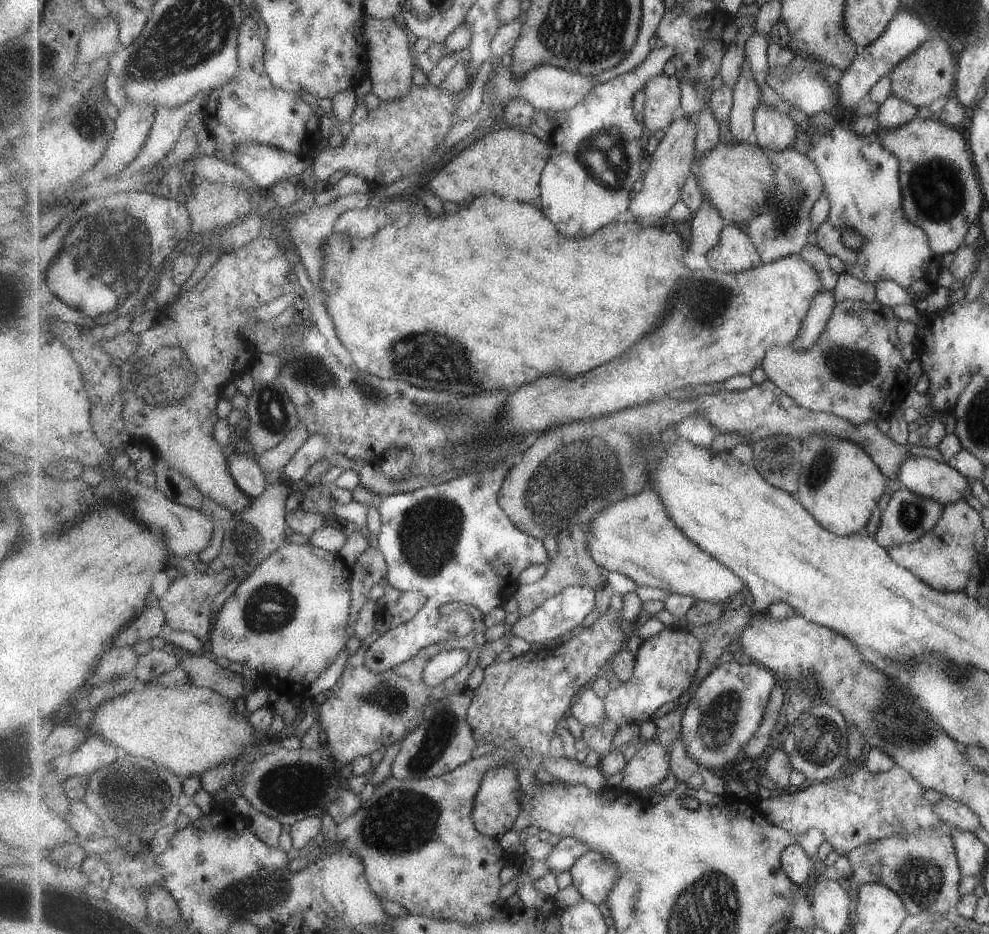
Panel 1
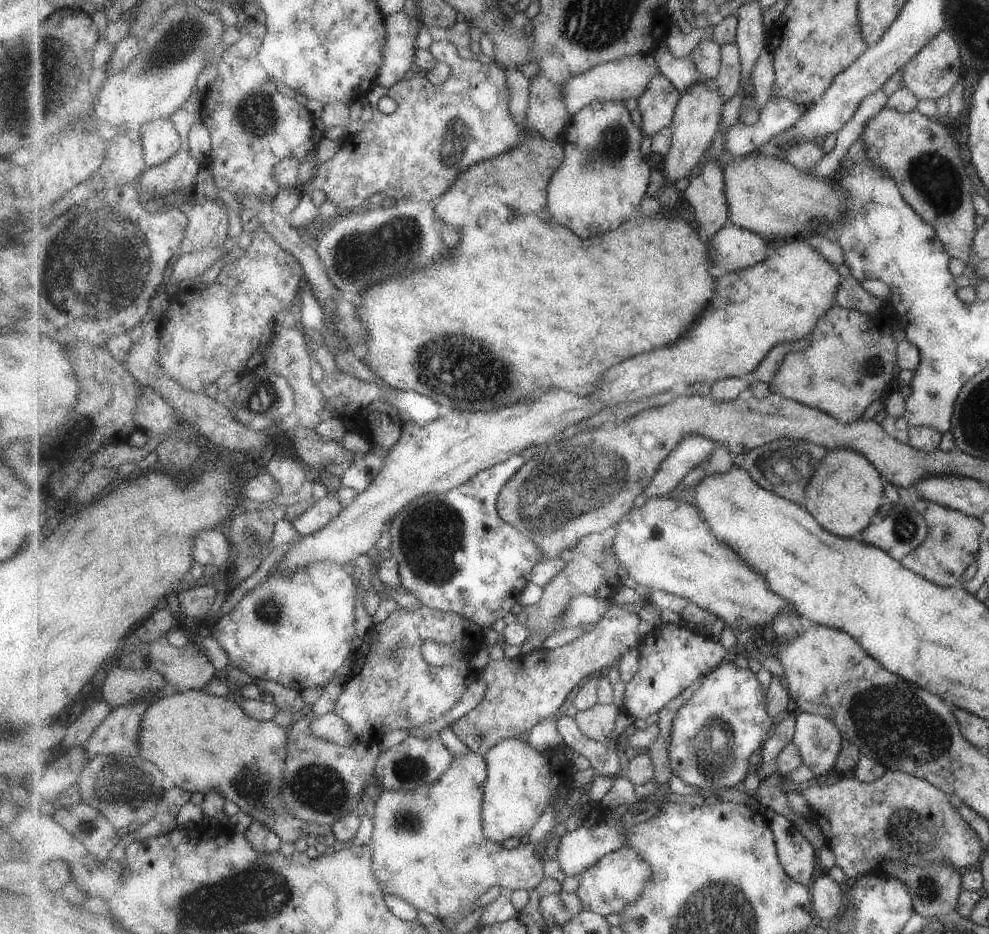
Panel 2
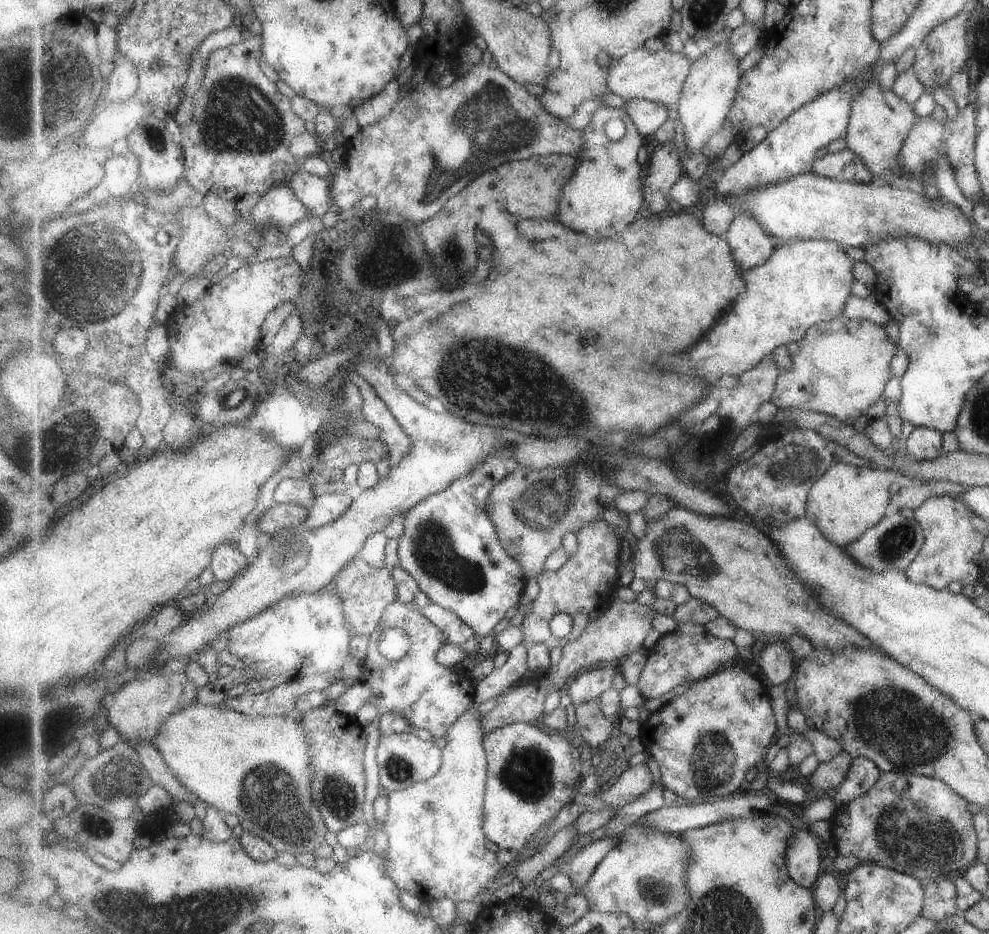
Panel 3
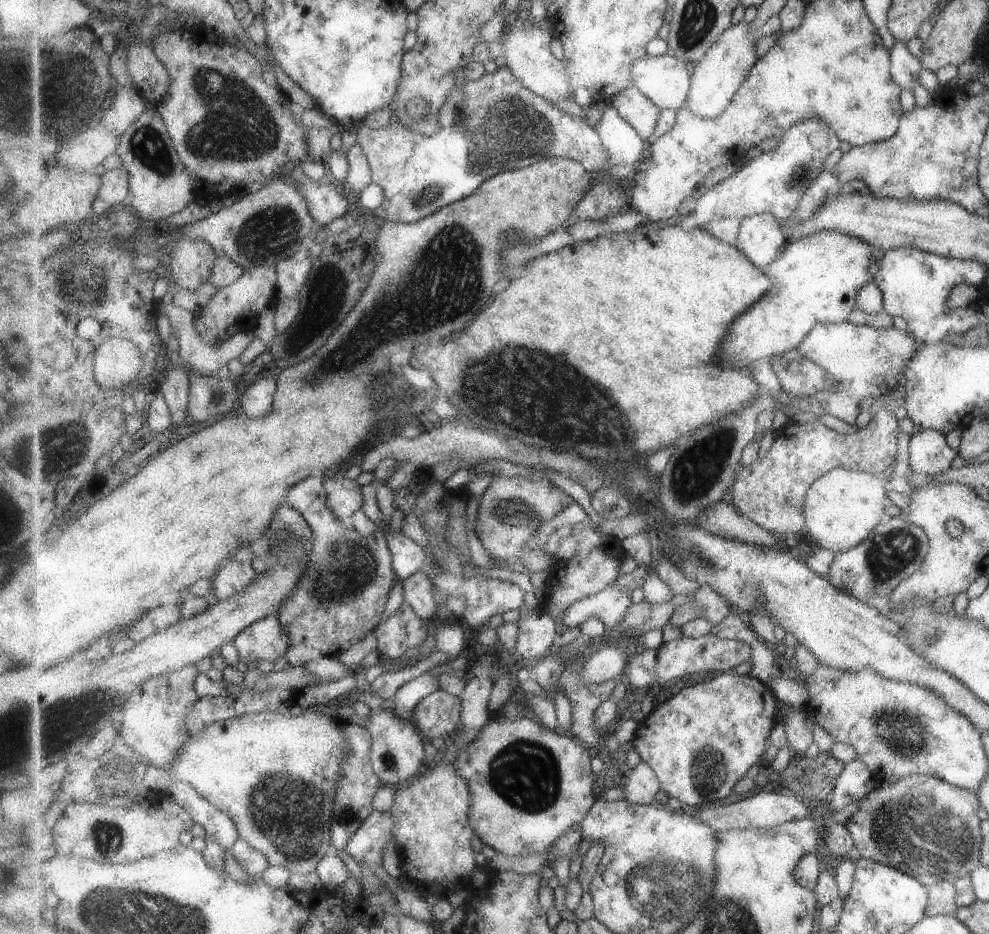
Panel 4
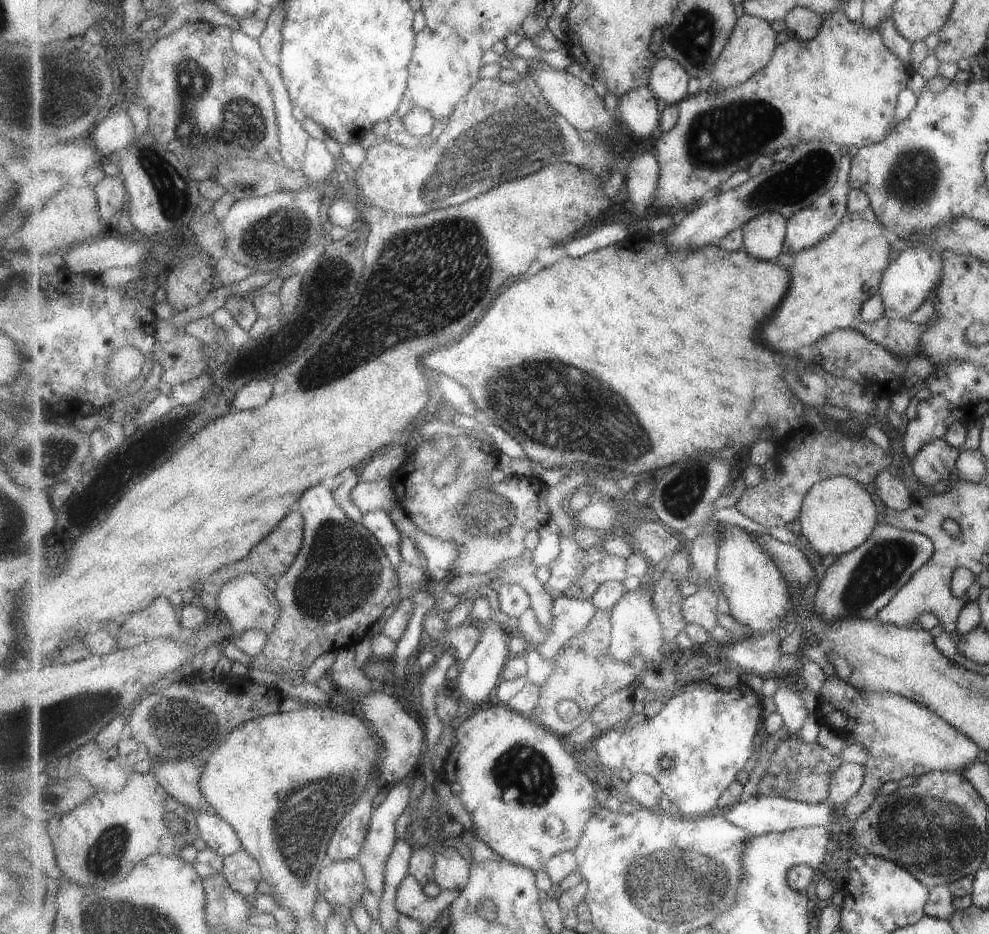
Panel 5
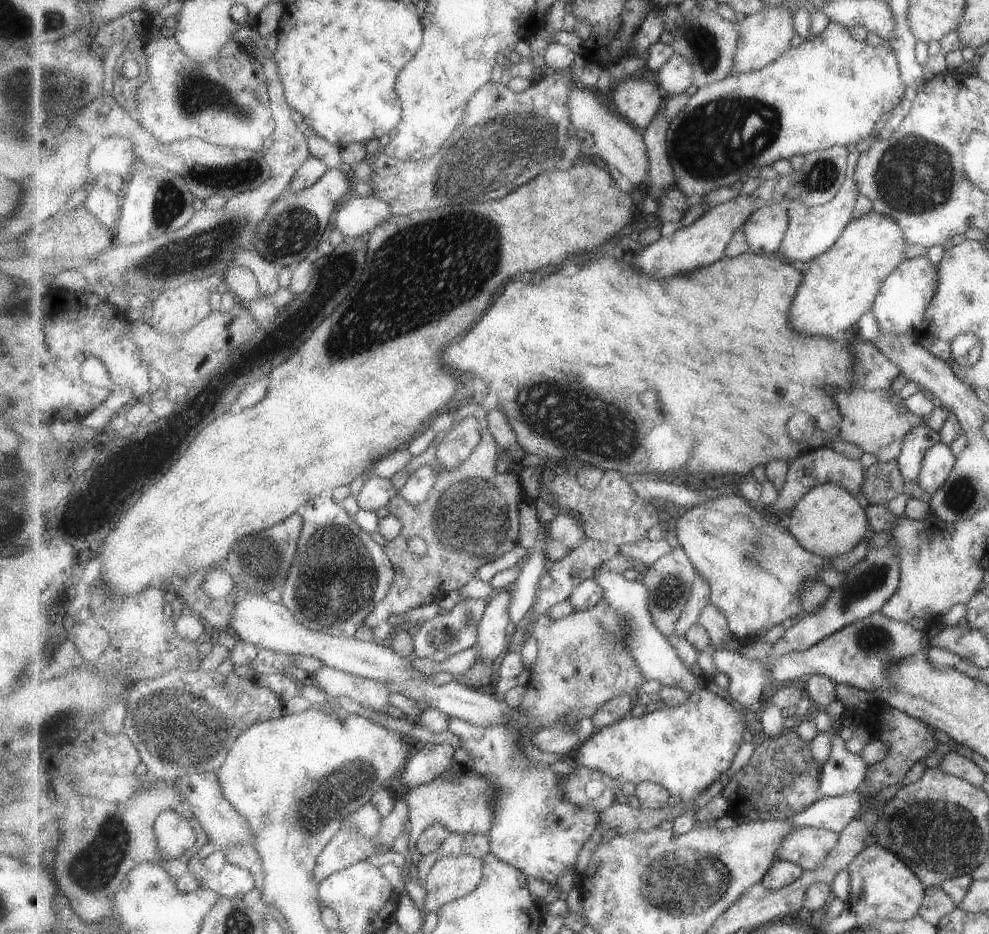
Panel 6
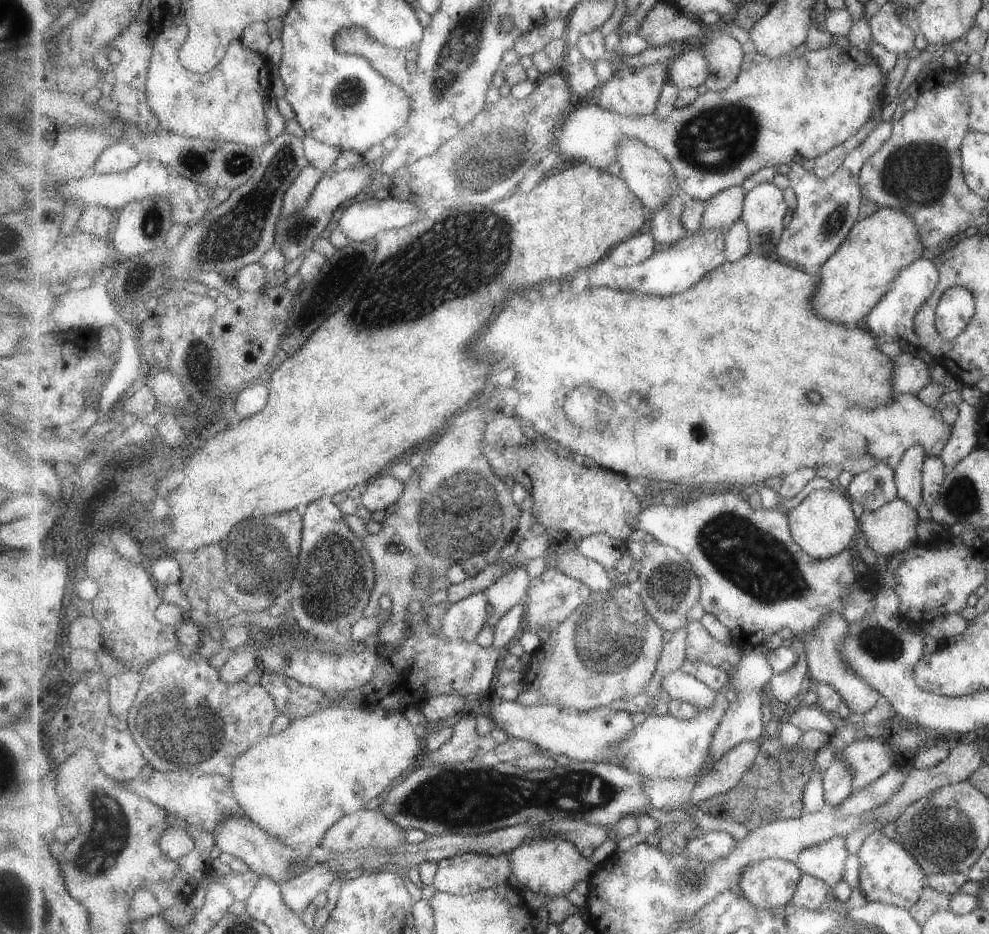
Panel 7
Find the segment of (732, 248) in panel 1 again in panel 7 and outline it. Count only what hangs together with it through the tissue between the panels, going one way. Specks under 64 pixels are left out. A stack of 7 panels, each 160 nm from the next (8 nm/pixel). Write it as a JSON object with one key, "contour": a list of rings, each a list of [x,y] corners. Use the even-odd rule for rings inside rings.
{"contour":[[[762,182],[749,191],[742,219],[750,232],[751,253],[774,257],[789,218],[785,192],[777,184]]]}

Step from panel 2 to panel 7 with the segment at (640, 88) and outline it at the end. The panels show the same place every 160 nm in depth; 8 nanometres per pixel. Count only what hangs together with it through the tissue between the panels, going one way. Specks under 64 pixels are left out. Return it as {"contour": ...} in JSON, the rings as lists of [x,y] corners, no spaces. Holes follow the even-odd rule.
{"contour":[[[695,48],[670,62],[670,80],[682,89],[697,89],[710,75],[708,60],[701,48]]]}

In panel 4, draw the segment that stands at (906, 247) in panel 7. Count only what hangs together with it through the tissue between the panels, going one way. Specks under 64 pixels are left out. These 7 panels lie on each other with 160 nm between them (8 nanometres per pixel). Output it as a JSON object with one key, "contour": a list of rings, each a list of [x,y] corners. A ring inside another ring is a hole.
{"contour":[[[821,231],[809,237],[790,240],[784,251],[771,264],[762,268],[764,273],[775,280],[773,288],[765,295],[765,300],[759,300],[753,308],[749,308],[749,312],[745,312],[745,316],[741,316],[741,320],[737,320],[737,324],[733,324],[733,332],[729,332],[725,348],[721,348],[721,364],[734,369],[749,367],[756,360],[797,349],[819,323],[847,321],[857,309],[860,290],[873,282],[869,266],[873,264],[875,247],[859,237],[837,231]]]}

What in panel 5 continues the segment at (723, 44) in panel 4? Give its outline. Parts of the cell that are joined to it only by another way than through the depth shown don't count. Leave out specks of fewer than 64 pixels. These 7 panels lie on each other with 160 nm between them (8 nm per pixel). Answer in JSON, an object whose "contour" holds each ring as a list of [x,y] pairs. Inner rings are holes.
{"contour":[[[747,14],[739,17],[727,46],[707,78],[709,84],[707,89],[720,91],[721,89],[743,84],[756,72],[767,67],[777,47],[780,46],[779,42],[777,42],[777,36],[779,36],[779,32],[771,26],[768,20]]]}

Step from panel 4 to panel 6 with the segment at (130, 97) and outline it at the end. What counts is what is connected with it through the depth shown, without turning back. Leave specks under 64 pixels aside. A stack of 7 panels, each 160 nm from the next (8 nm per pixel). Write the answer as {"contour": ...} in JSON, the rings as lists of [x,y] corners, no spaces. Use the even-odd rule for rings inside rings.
{"contour":[[[107,138],[101,146],[97,146],[97,152],[93,152],[93,162],[89,160],[93,168],[92,179],[101,173],[119,174],[127,179],[129,168],[134,168],[135,158],[132,142],[125,138]]]}

